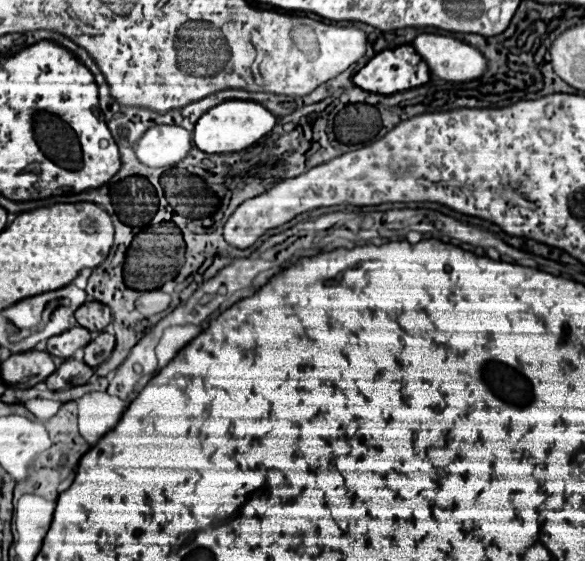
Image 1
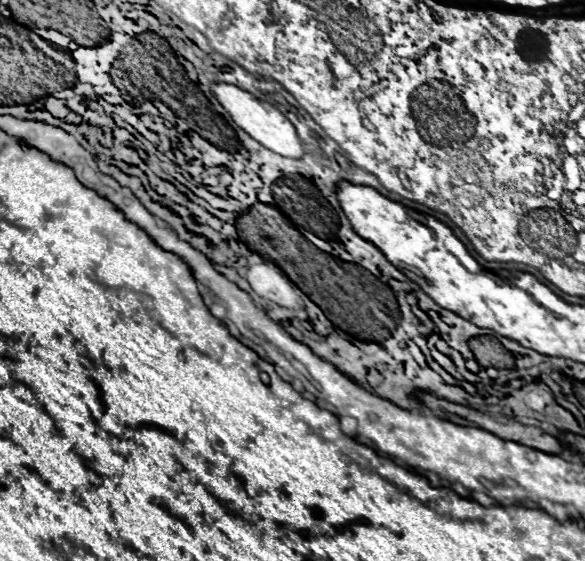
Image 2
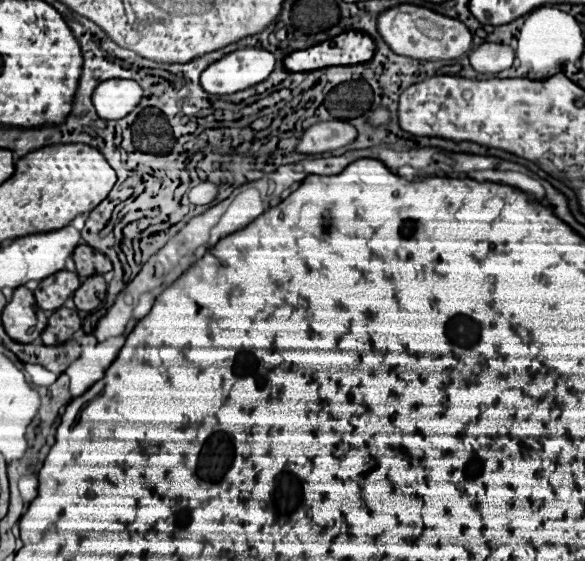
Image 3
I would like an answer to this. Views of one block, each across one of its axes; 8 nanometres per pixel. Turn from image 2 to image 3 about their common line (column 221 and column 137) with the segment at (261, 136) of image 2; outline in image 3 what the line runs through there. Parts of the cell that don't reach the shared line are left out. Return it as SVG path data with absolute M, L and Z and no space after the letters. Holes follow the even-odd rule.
M110 78L96 86L92 94L94 108L104 120L120 120L134 110L142 98L142 88L134 80Z

